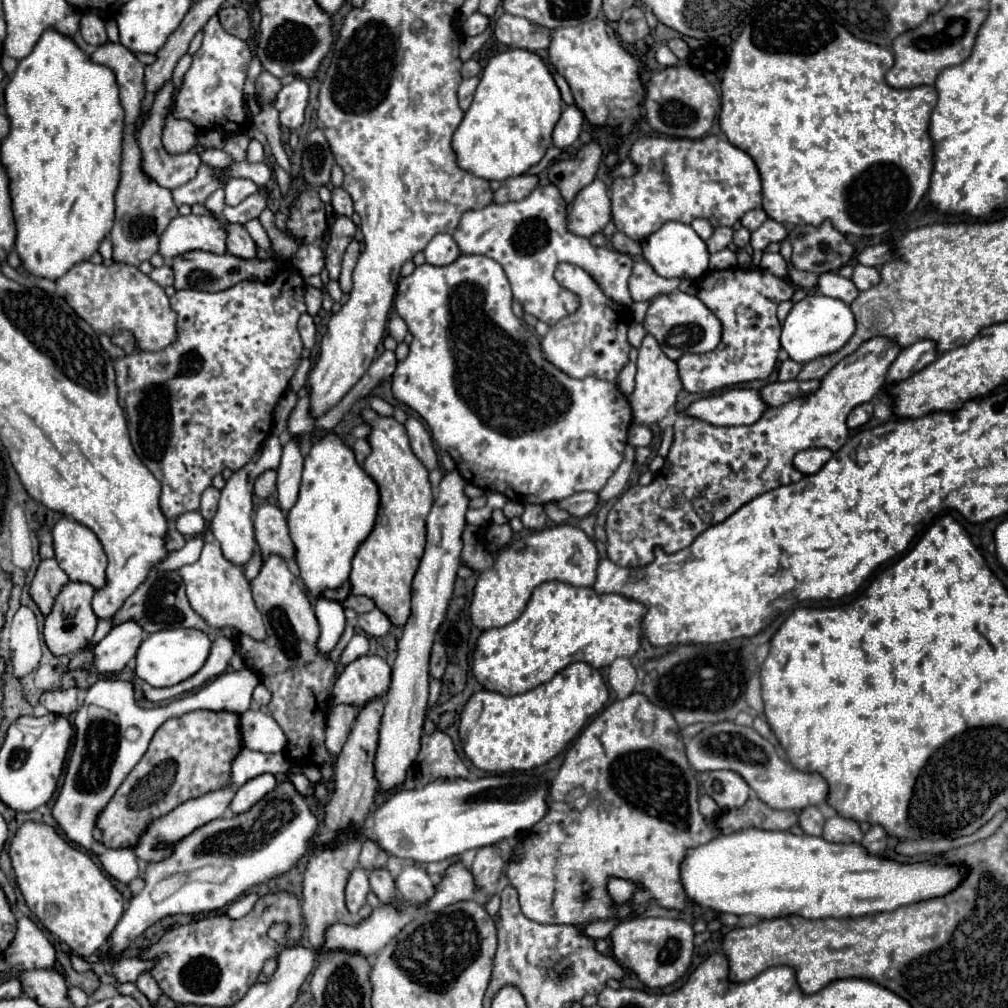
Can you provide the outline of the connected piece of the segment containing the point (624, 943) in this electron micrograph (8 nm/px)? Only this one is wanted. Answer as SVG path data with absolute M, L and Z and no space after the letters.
M637 918L619 922L611 932L615 960L639 976L649 988L665 988L683 978L691 966L695 932L691 924L671 918Z

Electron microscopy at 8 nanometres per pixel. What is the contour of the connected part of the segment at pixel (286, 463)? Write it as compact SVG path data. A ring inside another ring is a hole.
M293 436L287 446L283 446L283 458L277 468L277 502L283 512L289 512L297 502L299 486L301 486L301 470L303 456L299 450L299 438Z

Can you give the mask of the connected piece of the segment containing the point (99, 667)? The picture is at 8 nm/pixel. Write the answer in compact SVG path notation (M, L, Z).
M135 622L115 626L93 650L93 666L99 674L117 674L135 656L143 642L143 630Z

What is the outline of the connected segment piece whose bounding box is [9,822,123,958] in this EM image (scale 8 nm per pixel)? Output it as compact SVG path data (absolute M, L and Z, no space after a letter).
M25 822L17 830L9 856L17 886L41 924L81 958L95 954L123 916L123 898L99 866L87 853L67 844L51 826L41 822Z

